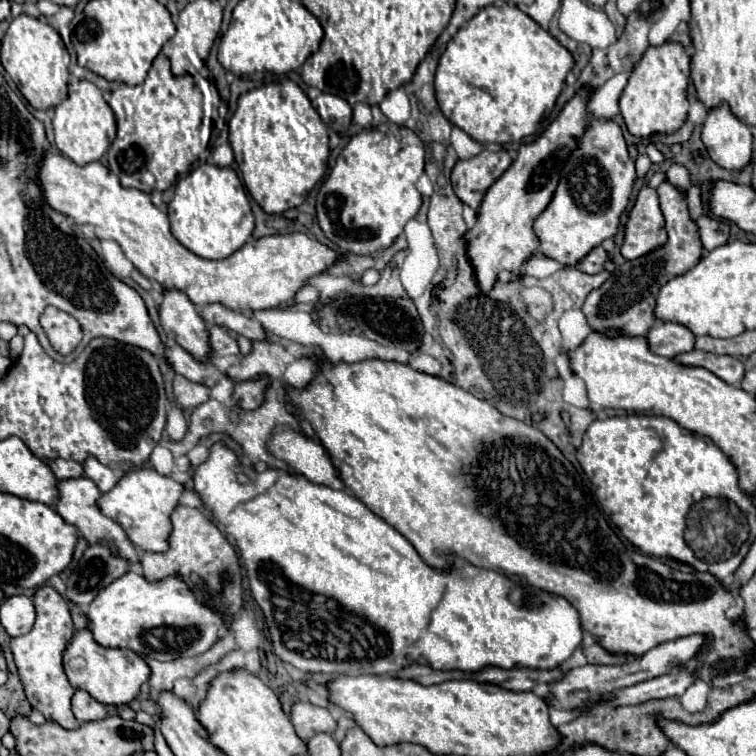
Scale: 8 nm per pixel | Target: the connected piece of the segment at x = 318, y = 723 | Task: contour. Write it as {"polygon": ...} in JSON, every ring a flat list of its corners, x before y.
{"polygon":[[298,701,292,705,290,721,296,727,300,739,308,741,316,733,330,733,330,711,310,701]]}

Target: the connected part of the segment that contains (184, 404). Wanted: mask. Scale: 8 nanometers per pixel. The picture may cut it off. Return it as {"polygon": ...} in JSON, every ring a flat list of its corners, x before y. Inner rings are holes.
{"polygon":[[176,375,172,381,174,387,174,397,176,397,176,405,184,411,192,411,194,407,198,407,200,403,210,399,210,389,200,385,200,383,192,383,186,377]]}

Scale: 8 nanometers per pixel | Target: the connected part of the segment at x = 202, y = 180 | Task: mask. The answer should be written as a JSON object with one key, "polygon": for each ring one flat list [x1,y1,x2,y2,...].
{"polygon":[[204,163,176,184,172,201,168,203,168,219,172,235,194,255,204,259,224,259,240,249,254,229,254,215,242,181,230,167]]}

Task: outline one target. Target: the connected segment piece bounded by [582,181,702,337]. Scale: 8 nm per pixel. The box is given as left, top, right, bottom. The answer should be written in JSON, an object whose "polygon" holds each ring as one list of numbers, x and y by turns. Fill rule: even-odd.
{"polygon":[[664,181,658,187,658,197,660,197,660,207,666,219,666,231,668,231,668,243,644,257,638,257,632,261,630,271,620,269,616,271,602,287,594,289,584,305,582,313,586,315,588,325,592,331,608,335,614,331,616,335,626,335,626,337,644,337,648,329,656,323,656,295,662,285,666,285,670,279,684,275,688,269,692,269,700,257,702,257,702,243,700,235,696,231,696,223,688,215,686,207,686,197,678,193,674,185],[632,275,632,279,630,279]]}

